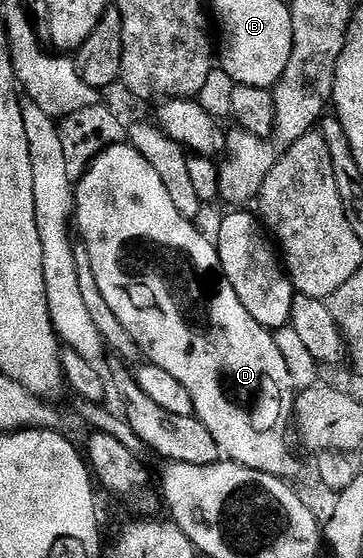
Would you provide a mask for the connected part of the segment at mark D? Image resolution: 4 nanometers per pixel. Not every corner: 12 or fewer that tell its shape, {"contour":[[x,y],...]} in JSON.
{"contour":[[134,146],[75,186],[103,299],[228,461],[292,479],[273,334]]}

